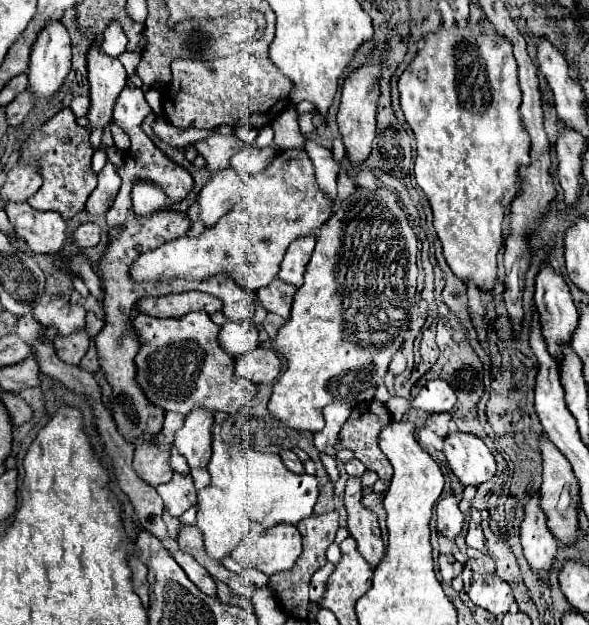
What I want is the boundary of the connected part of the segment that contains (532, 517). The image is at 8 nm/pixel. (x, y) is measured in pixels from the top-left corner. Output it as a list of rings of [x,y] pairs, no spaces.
[[[533,494],[525,506],[525,518],[519,528],[523,554],[535,572],[549,570],[557,552],[557,538],[547,526],[545,512],[539,506],[539,494]]]

